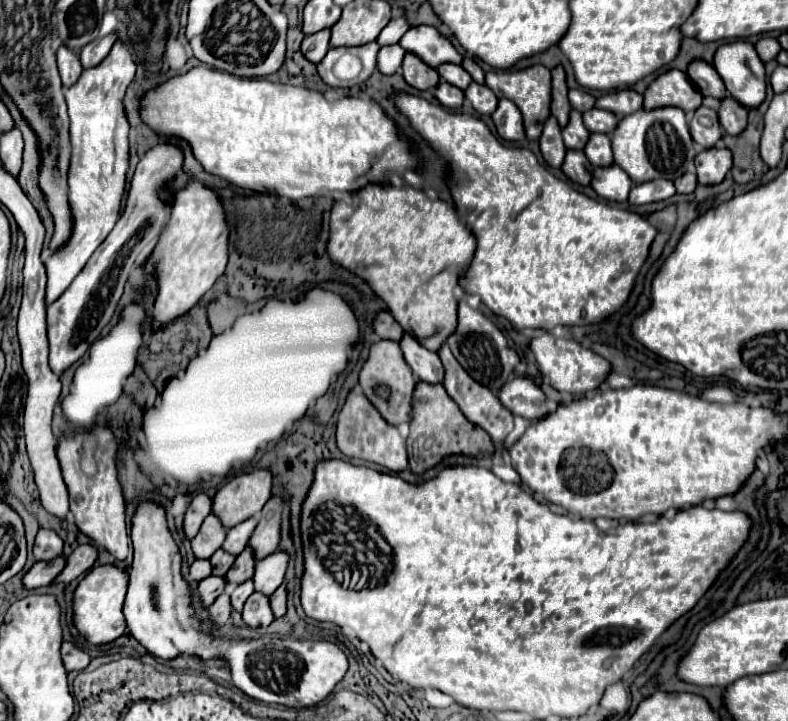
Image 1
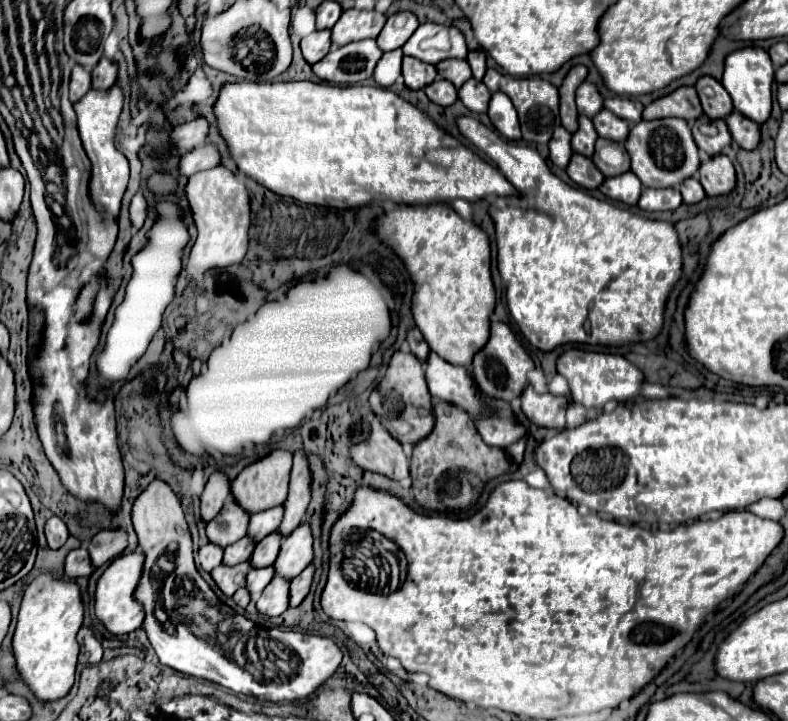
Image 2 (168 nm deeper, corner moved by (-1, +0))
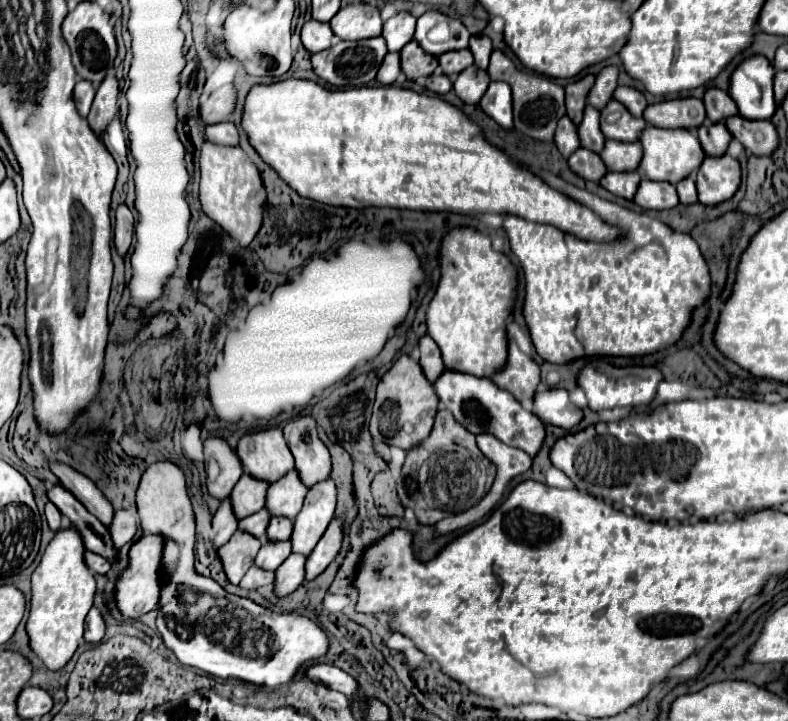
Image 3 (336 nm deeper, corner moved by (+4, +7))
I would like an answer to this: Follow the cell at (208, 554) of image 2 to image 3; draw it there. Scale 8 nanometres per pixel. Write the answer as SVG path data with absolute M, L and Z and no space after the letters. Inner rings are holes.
M226 498L226 500L220 504L220 508L218 508L218 512L214 514L214 518L212 518L212 538L210 538L212 546L214 546L214 548L224 546L224 544L232 538L232 534L236 532L236 526L238 526L238 520L234 518L230 500Z

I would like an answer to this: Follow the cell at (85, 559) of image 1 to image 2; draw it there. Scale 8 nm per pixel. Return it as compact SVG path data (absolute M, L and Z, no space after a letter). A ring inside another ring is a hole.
M107 529L107 531L99 531L91 543L89 543L89 553L91 553L91 561L93 565L101 567L107 561L115 559L117 555L123 553L123 549L127 547L129 537L125 529Z

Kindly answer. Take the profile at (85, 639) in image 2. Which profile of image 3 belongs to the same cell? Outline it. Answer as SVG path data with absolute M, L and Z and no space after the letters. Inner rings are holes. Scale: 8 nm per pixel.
M92 608L86 616L86 628L84 628L84 642L86 644L98 644L104 638L104 620L98 608Z

